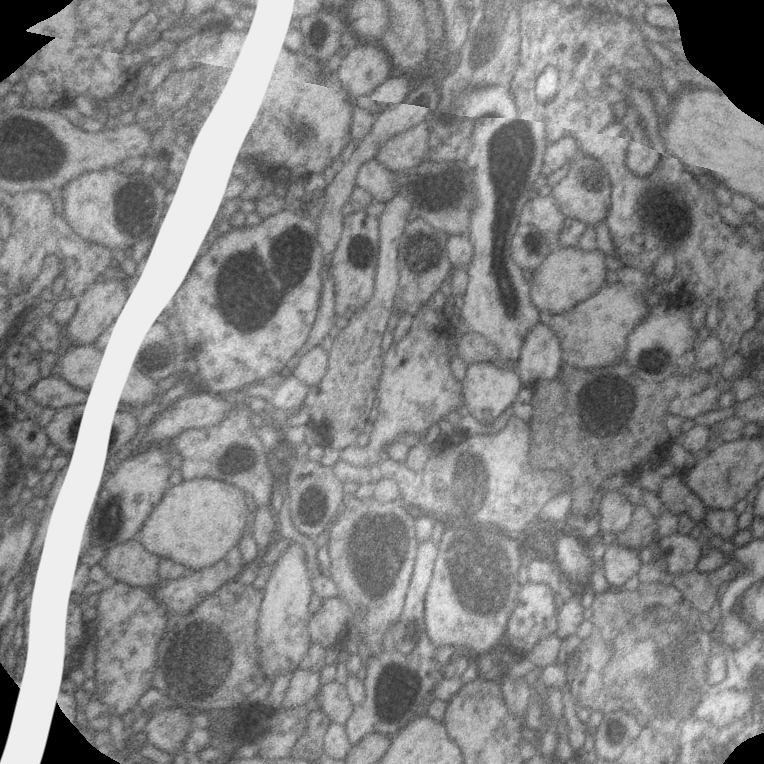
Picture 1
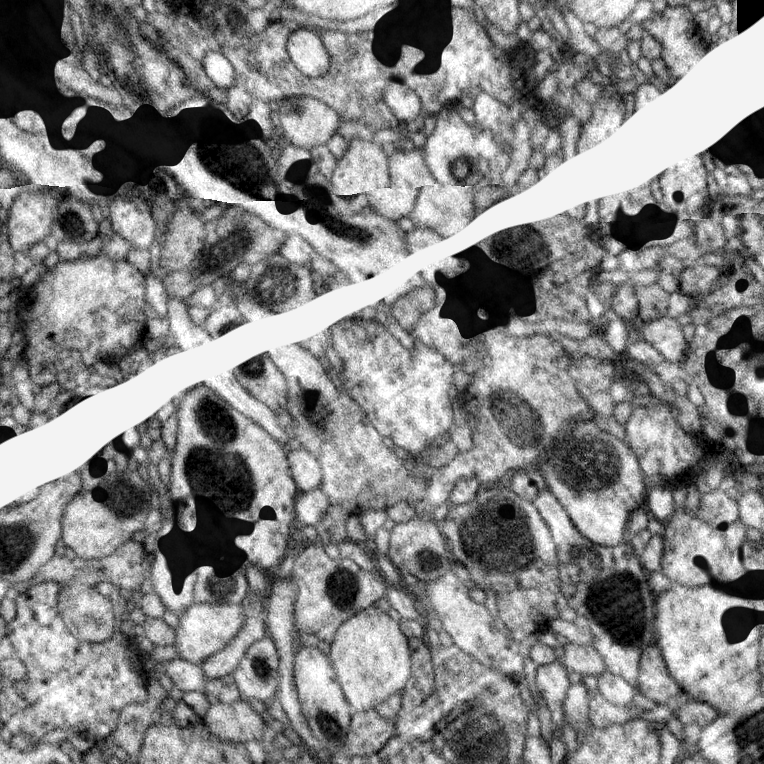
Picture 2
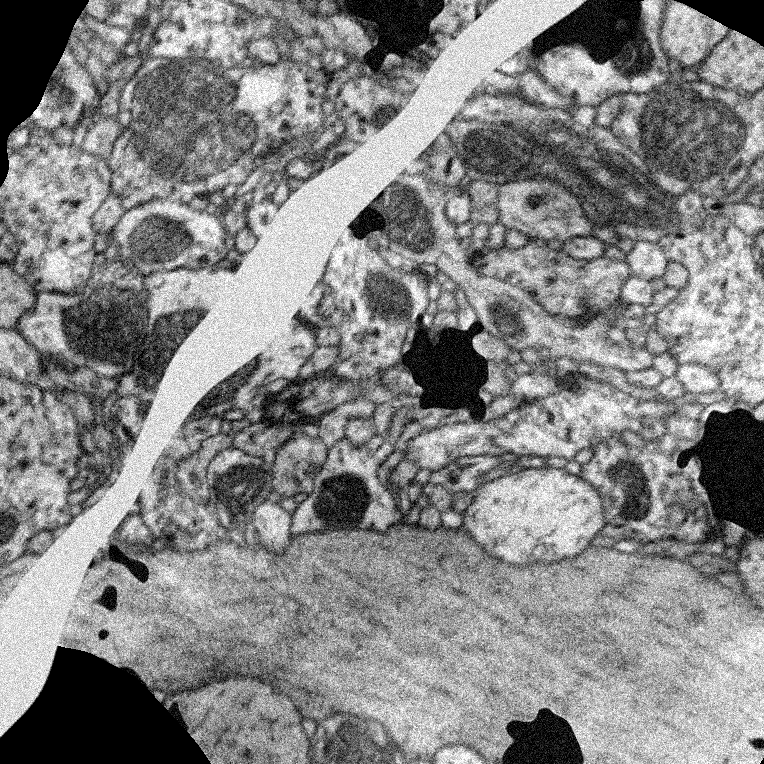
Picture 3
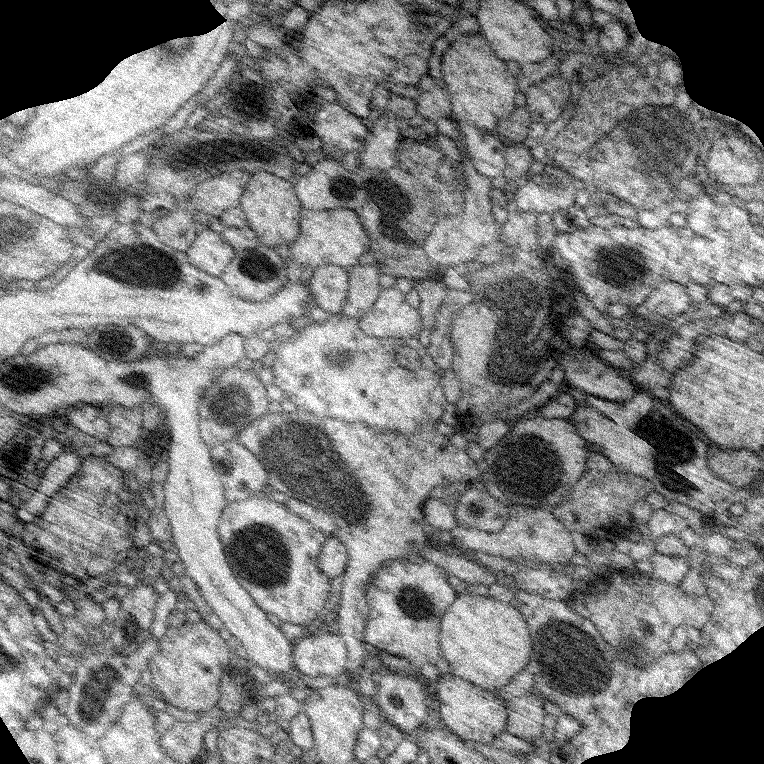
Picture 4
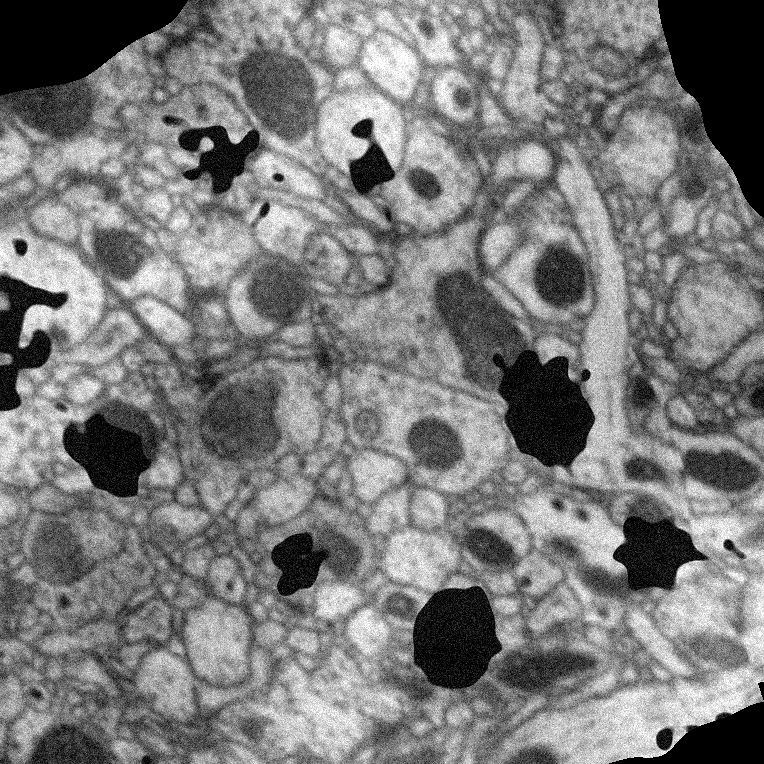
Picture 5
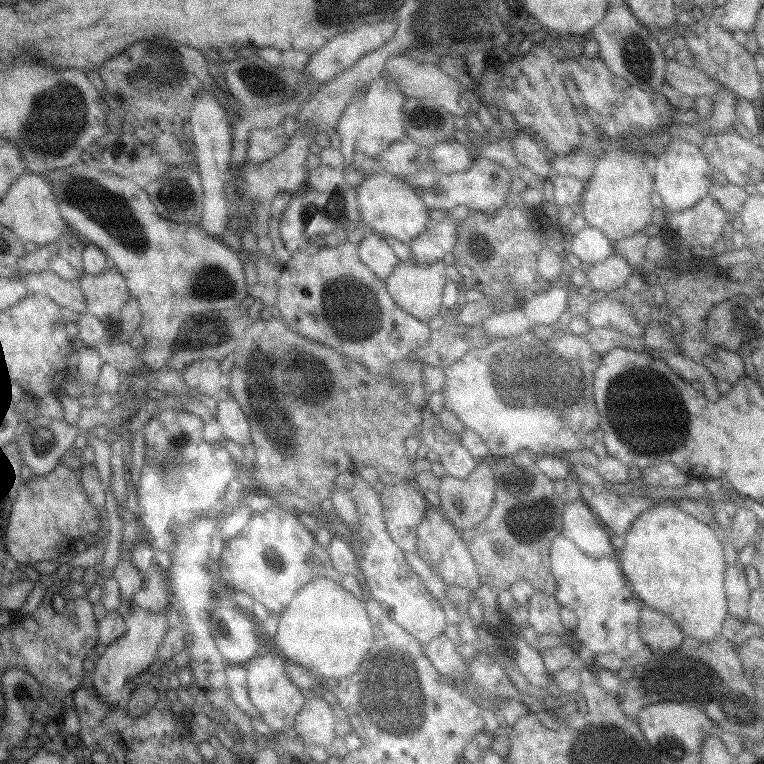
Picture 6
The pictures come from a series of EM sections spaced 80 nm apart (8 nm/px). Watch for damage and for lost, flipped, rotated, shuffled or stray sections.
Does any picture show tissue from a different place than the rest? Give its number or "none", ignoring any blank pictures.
3

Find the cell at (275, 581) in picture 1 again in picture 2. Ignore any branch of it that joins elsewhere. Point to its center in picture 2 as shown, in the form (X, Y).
(470, 626)

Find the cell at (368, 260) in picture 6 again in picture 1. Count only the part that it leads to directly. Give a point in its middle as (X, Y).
(541, 357)

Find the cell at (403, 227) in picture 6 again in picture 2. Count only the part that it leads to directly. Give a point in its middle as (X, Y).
(445, 203)

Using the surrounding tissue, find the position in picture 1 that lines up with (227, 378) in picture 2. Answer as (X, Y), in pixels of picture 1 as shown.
(330, 238)

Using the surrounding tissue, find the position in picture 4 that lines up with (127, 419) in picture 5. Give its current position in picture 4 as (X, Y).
(618, 284)

